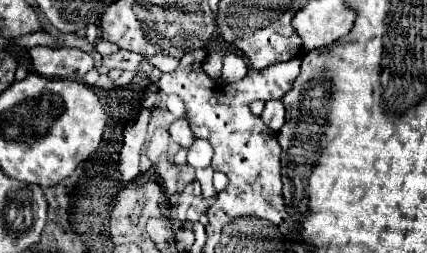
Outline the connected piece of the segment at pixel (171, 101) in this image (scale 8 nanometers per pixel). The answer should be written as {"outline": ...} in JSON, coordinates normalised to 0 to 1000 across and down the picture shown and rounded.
{"outline":[[[396,375],[391,383],[391,431],[410,455],[410,462],[429,462],[433,455],[433,415],[424,407],[424,391],[415,375]]]}

